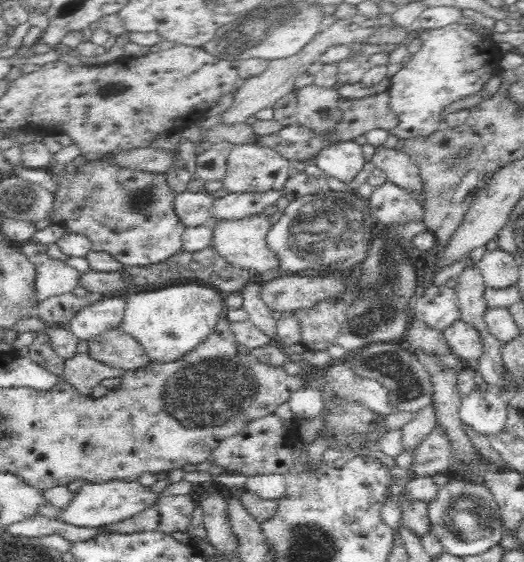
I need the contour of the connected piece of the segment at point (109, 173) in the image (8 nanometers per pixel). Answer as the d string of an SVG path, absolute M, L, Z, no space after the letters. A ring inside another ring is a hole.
M86 161L79 165L75 173L56 172L47 168L57 182L57 191L52 193L53 206L48 214L50 224L61 226L65 233L77 233L90 240L92 250L107 252L123 266L147 266L164 261L182 250L182 236L185 225L173 209L175 192L167 183L165 173L148 173L131 170L109 161Z

